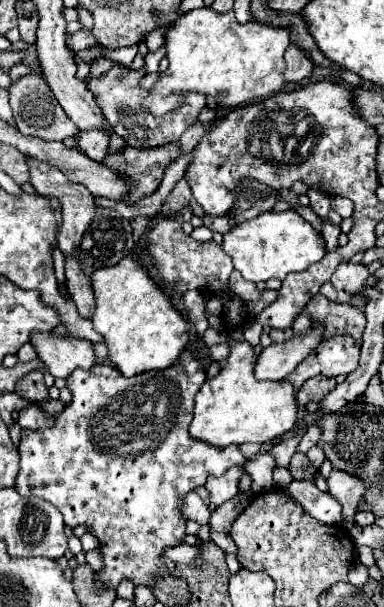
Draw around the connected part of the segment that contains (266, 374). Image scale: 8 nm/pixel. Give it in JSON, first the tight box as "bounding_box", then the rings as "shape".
{"bounding_box":[254,331,318,381],"shape":[[[308,331],[304,337],[296,337],[284,345],[270,345],[266,347],[254,365],[256,379],[266,381],[280,381],[284,379],[308,353],[312,353],[318,347],[316,331]]]}

